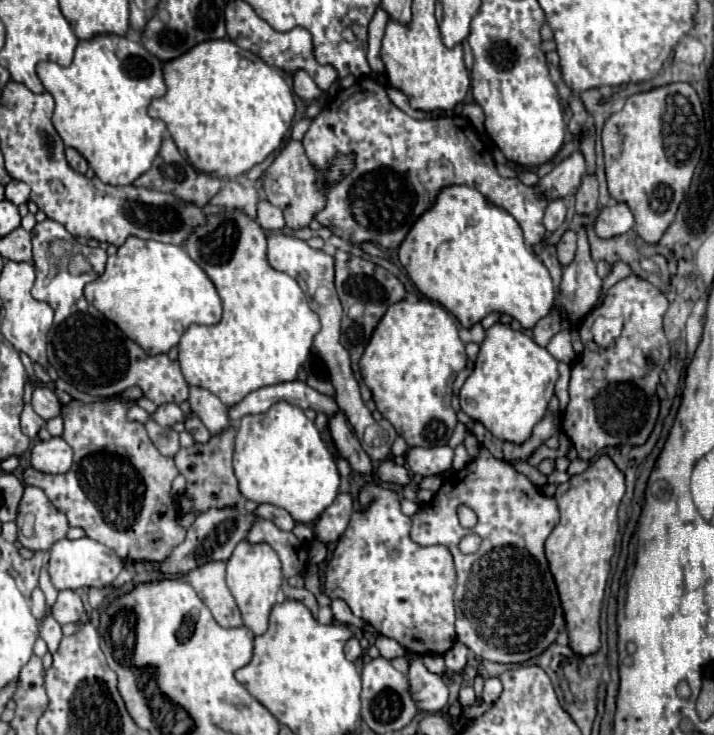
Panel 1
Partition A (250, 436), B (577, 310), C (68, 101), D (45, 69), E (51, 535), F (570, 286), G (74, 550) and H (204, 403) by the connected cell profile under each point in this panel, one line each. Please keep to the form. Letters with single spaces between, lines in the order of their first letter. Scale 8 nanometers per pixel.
A
B F
C D
E
G
H

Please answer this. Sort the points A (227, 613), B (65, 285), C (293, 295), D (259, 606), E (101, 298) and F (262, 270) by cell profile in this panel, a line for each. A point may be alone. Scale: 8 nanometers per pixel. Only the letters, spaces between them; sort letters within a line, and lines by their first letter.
A
B
C F
D
E

